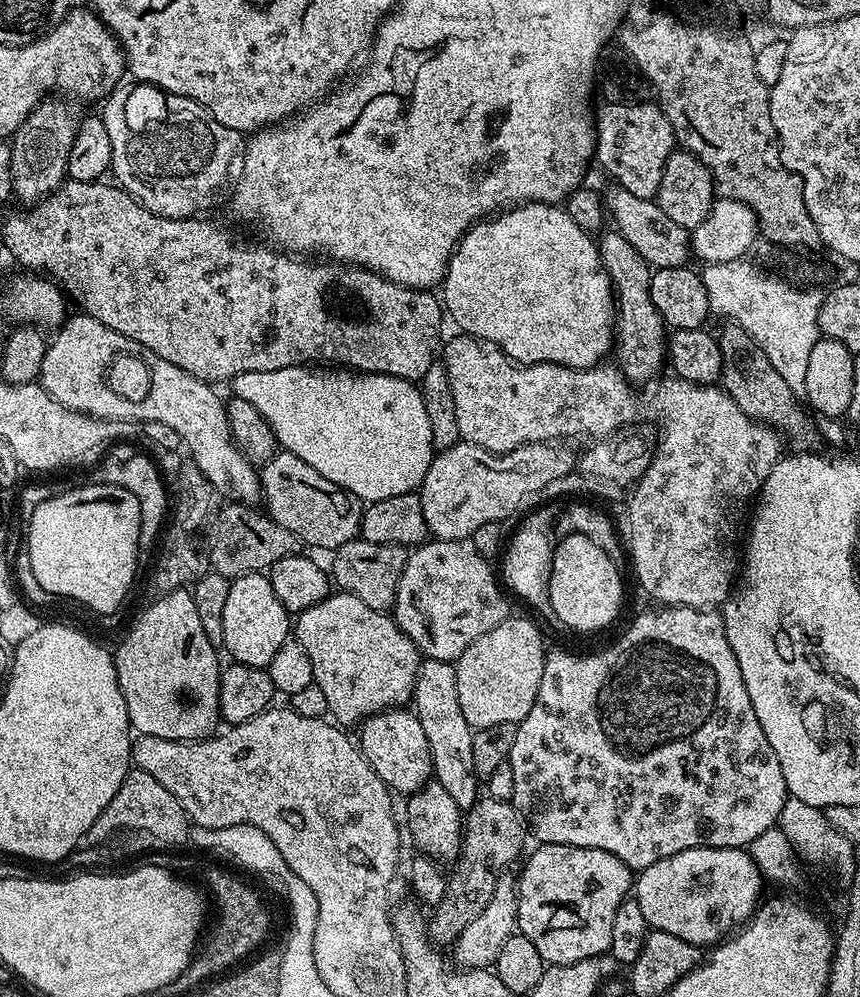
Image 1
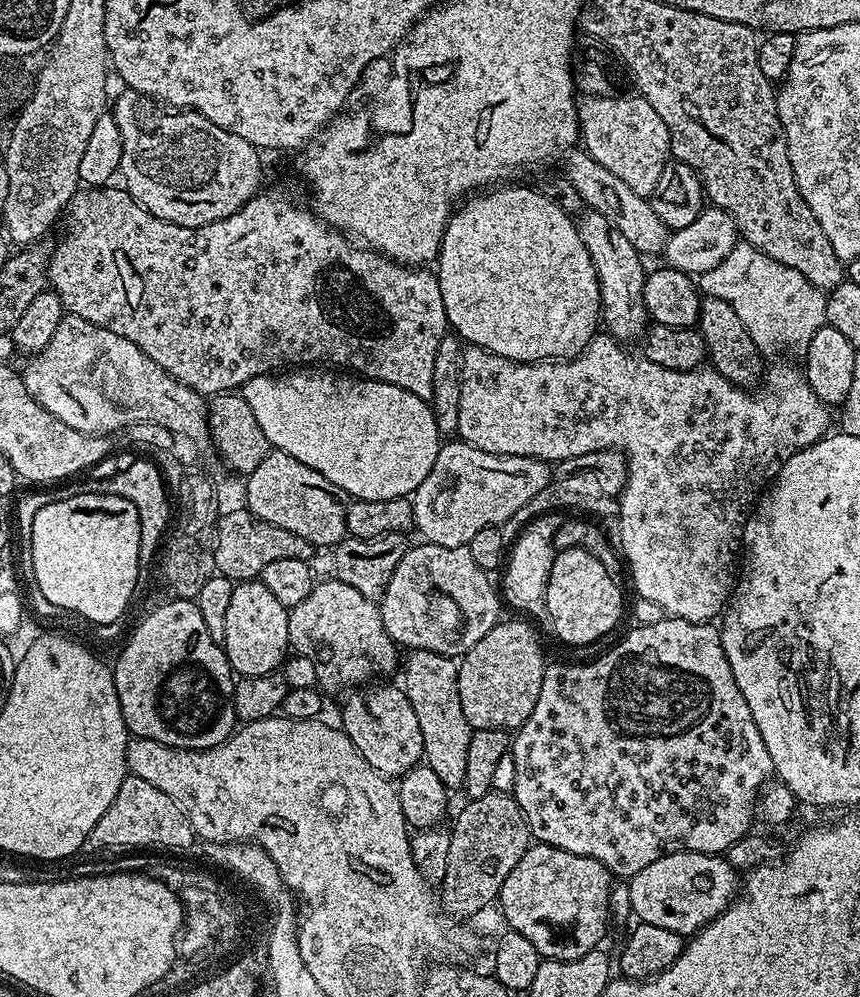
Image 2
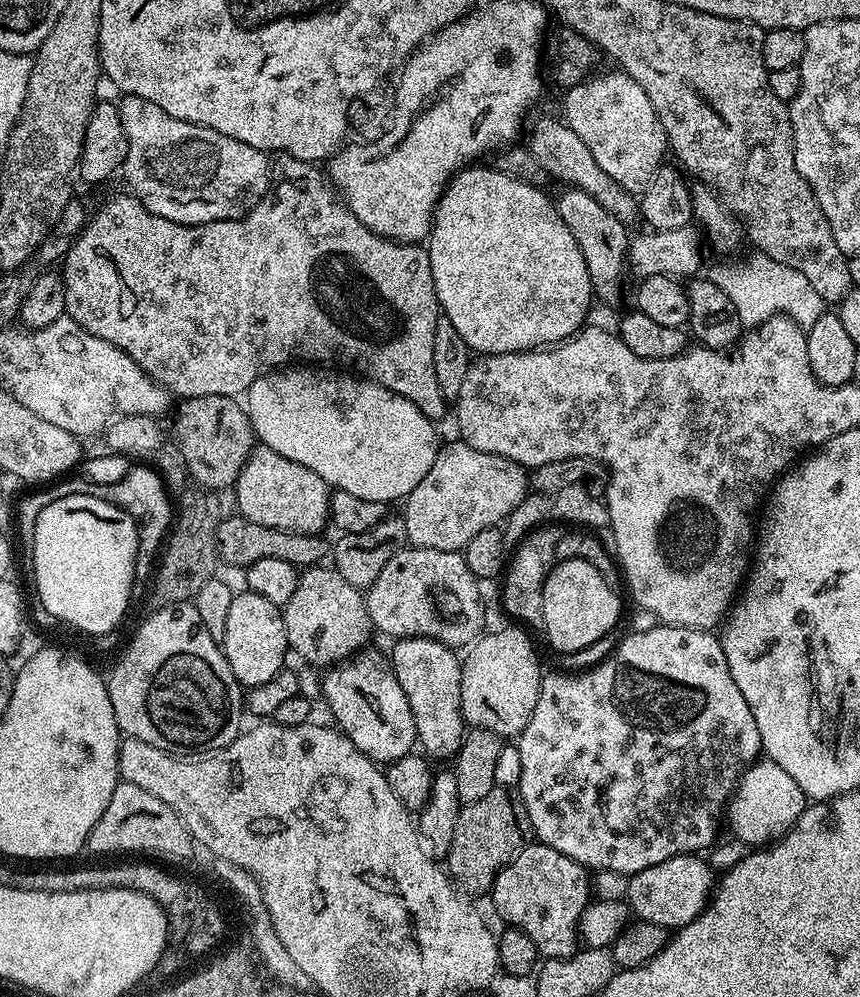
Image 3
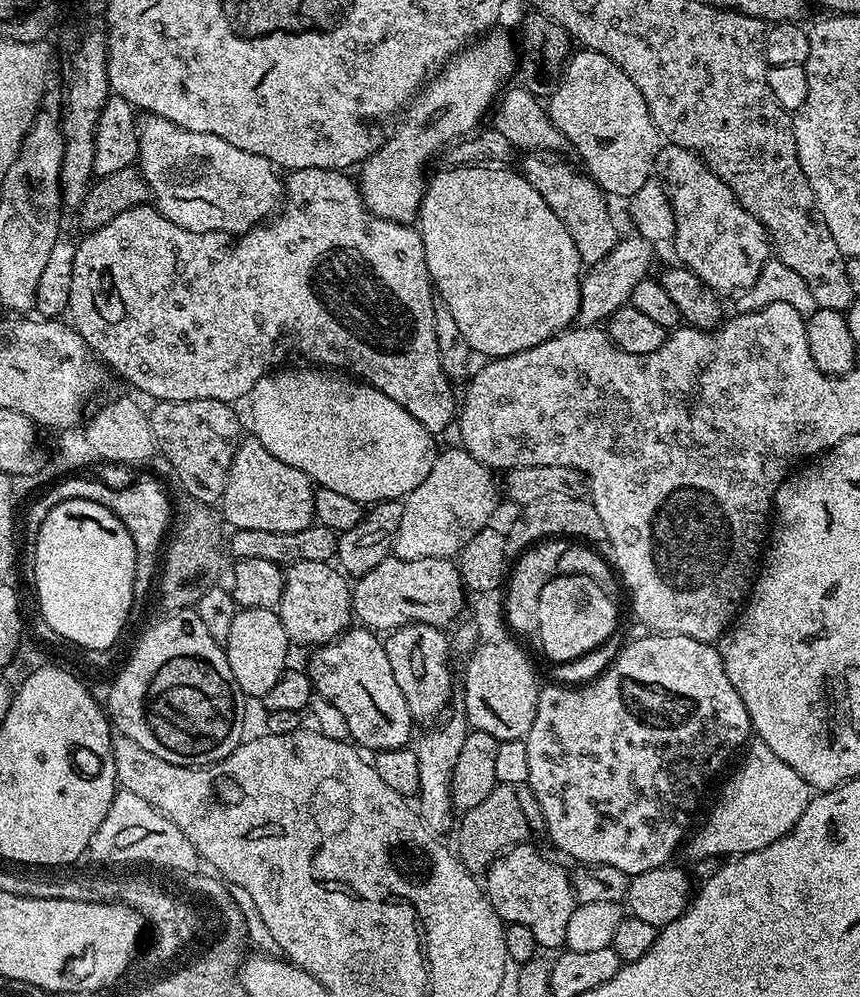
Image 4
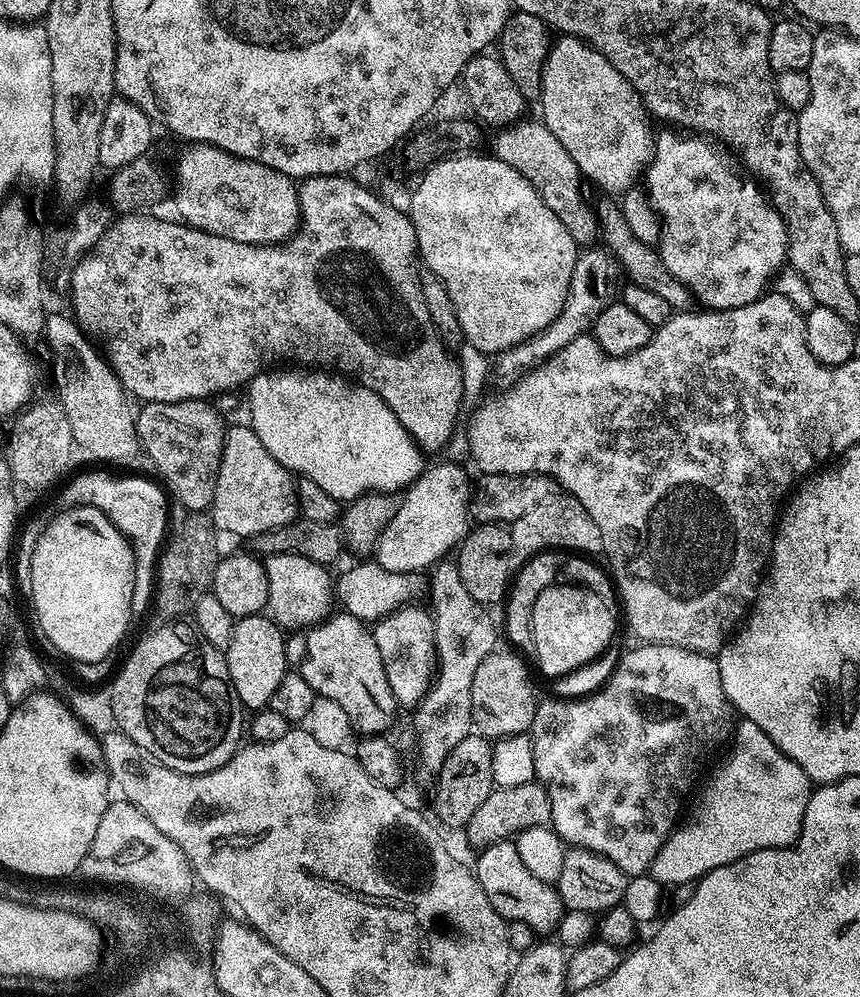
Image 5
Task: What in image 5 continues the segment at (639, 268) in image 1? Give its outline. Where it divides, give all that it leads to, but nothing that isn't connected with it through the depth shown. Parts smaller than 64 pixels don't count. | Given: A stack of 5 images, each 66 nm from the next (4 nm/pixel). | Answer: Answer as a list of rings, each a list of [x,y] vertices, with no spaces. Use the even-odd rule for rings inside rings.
[[[518,122],[497,131],[491,151],[499,160],[506,162],[506,166],[514,166],[514,170],[518,170],[518,174],[522,174],[522,178],[526,178],[526,182],[530,182],[534,190],[538,190],[542,202],[546,202],[546,206],[554,210],[558,222],[562,222],[562,226],[570,230],[570,238],[574,238],[578,246],[595,245],[601,235],[600,220],[596,217],[594,204],[588,201],[588,196],[584,193],[586,181],[578,170],[578,162],[574,162],[574,158],[566,154],[562,142],[558,142],[558,138],[550,134],[543,122],[524,123]]]

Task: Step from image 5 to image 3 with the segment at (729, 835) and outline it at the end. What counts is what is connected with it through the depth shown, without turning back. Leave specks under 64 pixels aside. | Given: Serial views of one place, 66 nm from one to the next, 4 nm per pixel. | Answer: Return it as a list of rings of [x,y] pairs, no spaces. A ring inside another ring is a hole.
[[[761,758],[740,777],[726,809],[726,828],[735,839],[749,846],[768,846],[779,841],[804,813],[806,797],[802,786],[773,760]]]

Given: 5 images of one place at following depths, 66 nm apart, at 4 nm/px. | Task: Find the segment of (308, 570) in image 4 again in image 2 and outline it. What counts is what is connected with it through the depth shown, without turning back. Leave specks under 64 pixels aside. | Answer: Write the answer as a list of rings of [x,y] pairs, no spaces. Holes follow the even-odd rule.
[[[335,578],[313,583],[310,594],[289,611],[288,642],[293,653],[308,660],[316,675],[315,683],[325,693],[391,677],[388,675],[398,668],[398,645],[382,626],[377,601],[367,600],[354,586],[346,586],[346,582]]]

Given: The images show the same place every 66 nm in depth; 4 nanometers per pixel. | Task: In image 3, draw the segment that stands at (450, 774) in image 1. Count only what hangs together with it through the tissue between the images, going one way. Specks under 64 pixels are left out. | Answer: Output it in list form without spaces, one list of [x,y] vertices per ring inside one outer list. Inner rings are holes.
[[[405,636],[403,638],[397,639],[393,644],[396,645],[394,645],[392,648],[392,656],[390,652],[390,667],[392,673],[398,678],[398,686],[402,686],[402,694],[406,694],[406,702],[410,702],[410,714],[414,714],[414,726],[416,727],[416,738],[419,747],[421,749],[424,747],[424,749],[422,749],[423,755],[425,757],[431,758],[433,761],[451,761],[453,757],[455,757],[456,751],[458,751],[458,749],[462,746],[466,731],[464,715],[460,709],[462,706],[462,674],[460,673],[460,665],[462,663],[461,657],[459,655],[456,657],[457,653],[453,651],[453,649],[449,648],[448,645],[438,642],[437,640],[432,640],[428,636]]]

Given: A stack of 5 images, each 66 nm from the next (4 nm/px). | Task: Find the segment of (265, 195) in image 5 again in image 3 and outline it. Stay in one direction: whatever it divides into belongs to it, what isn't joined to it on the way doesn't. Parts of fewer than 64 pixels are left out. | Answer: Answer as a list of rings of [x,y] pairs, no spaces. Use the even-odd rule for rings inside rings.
[[[124,96],[121,101],[118,107],[128,143],[122,176],[128,179],[128,184],[132,187],[129,188],[131,195],[144,204],[146,210],[179,224],[209,224],[219,220],[239,220],[268,193],[269,157],[254,146],[246,146],[246,142],[226,138],[226,134],[218,134],[218,130],[170,118],[170,114],[162,110],[162,106],[146,102],[146,98]]]

